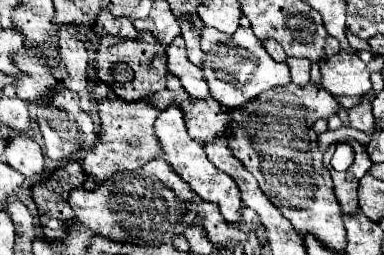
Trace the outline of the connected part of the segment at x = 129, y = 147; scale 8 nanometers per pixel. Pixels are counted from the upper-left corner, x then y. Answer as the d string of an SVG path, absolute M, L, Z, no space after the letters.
M98 83L92 91L94 99L98 101L98 113L100 113L100 131L98 141L92 147L92 151L82 159L82 169L86 173L84 189L94 189L98 181L110 179L114 173L122 171L138 171L148 161L162 157L164 149L158 137L154 135L154 121L158 117L158 111L150 101L122 101L110 85Z

